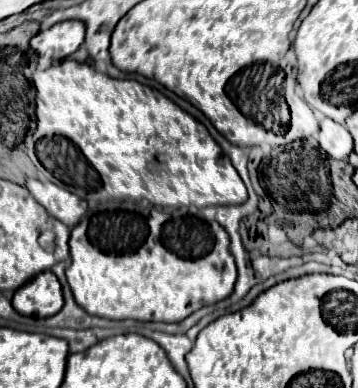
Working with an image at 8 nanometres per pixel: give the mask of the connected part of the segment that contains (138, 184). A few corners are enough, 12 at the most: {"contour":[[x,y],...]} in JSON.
{"contour":[[75,60],[37,70],[35,156],[87,202],[247,200],[207,128]]}

